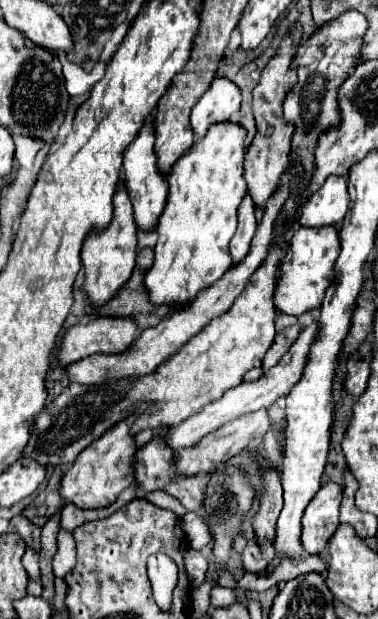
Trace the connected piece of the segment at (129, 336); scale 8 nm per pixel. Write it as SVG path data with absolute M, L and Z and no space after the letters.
M97 318L89 324L77 324L63 336L59 364L67 366L91 354L121 354L137 336L139 330L129 318Z

